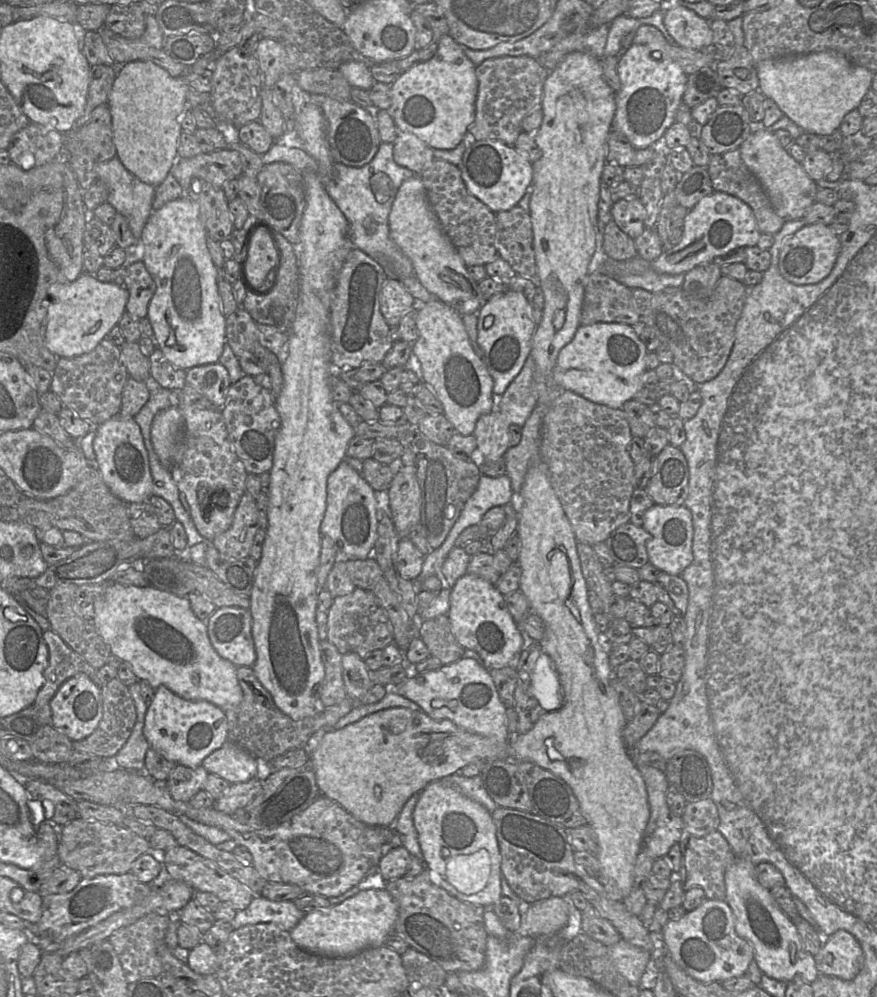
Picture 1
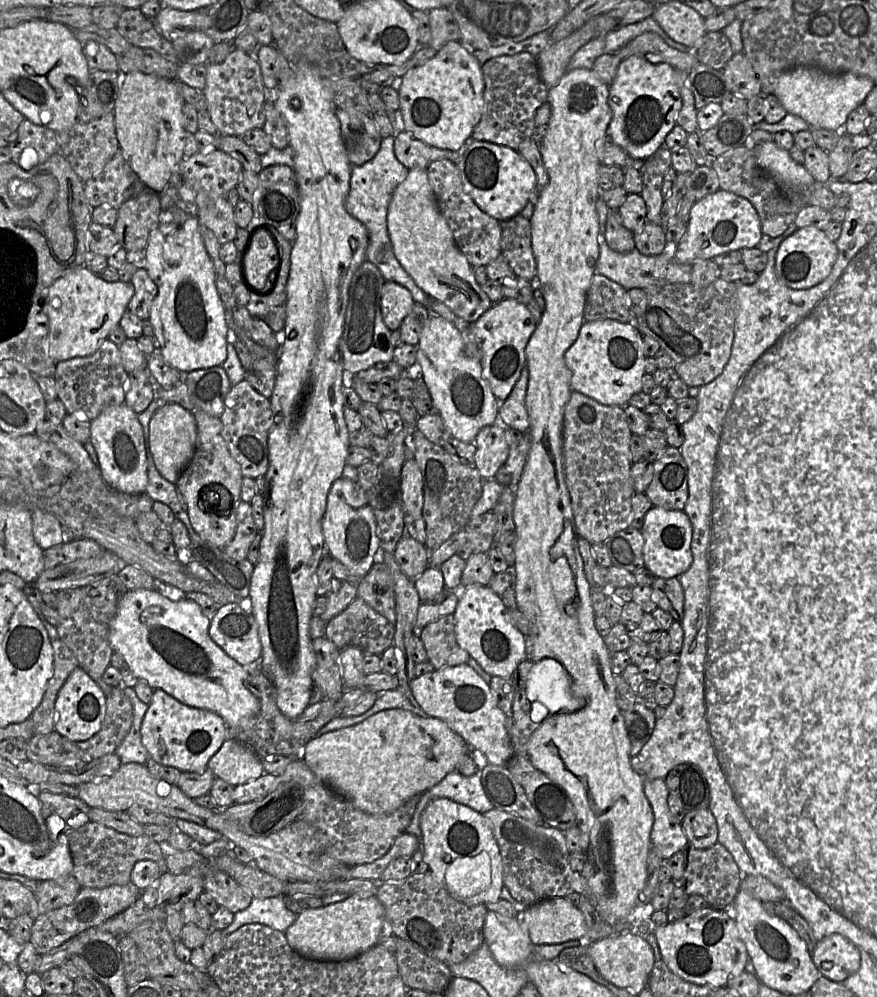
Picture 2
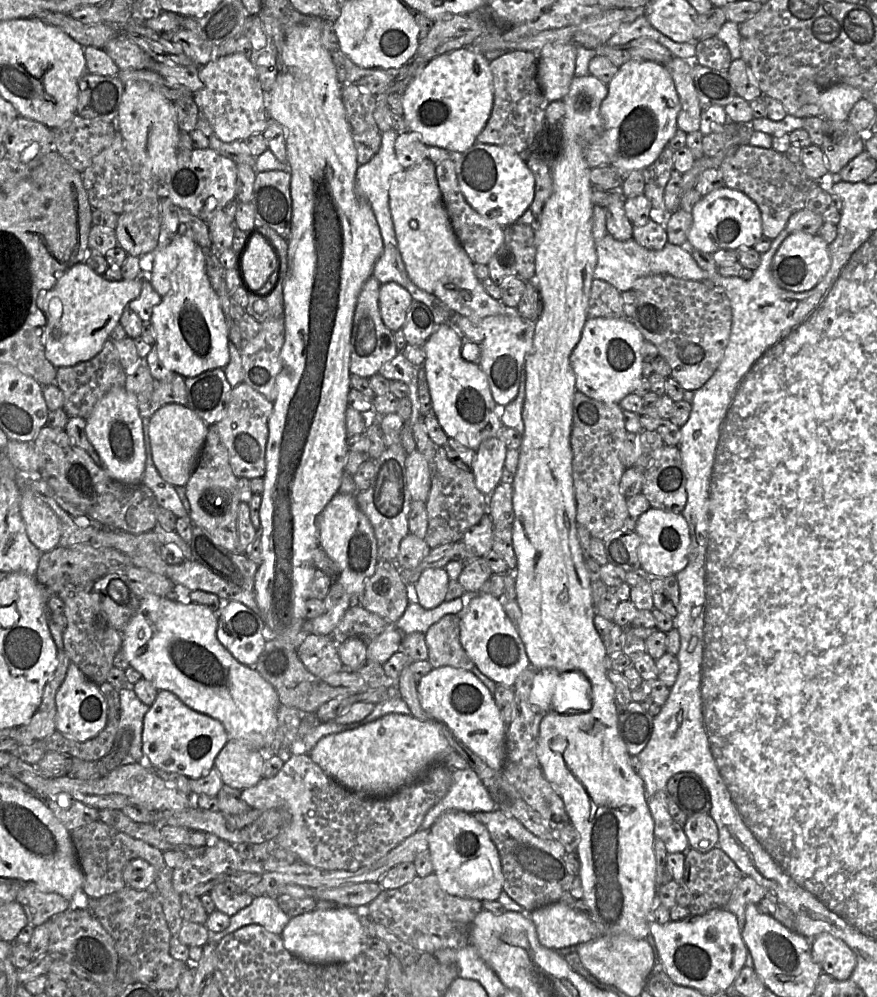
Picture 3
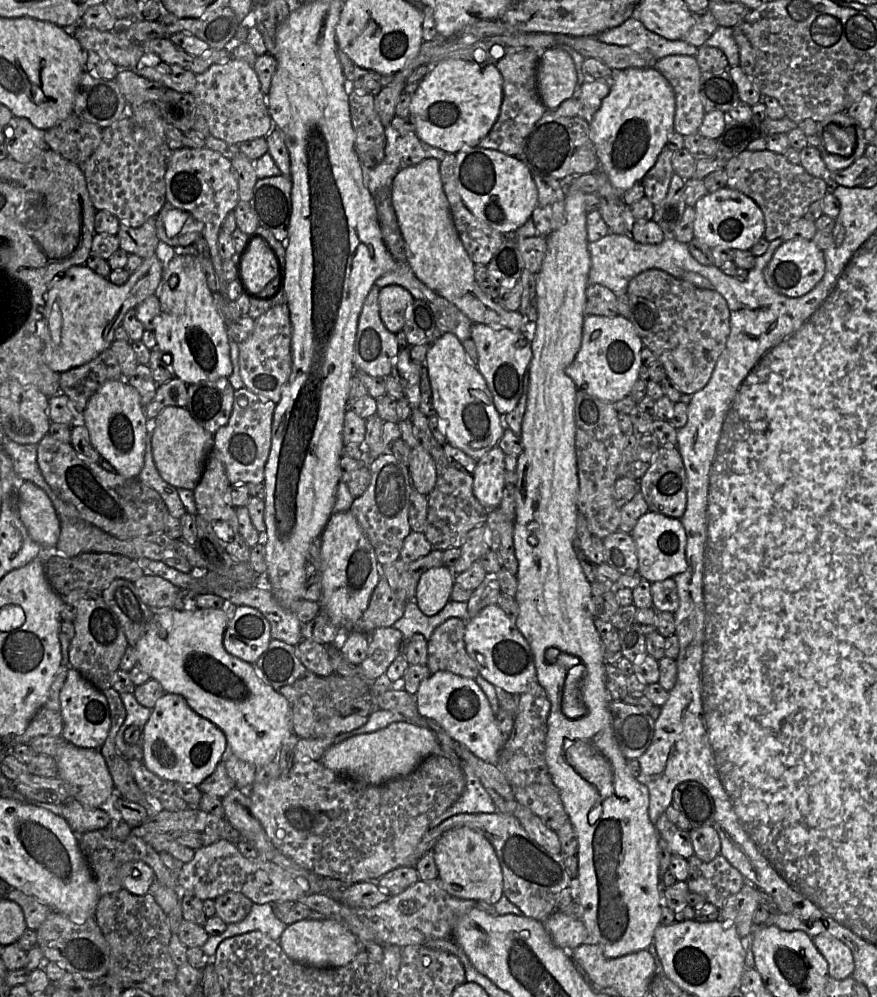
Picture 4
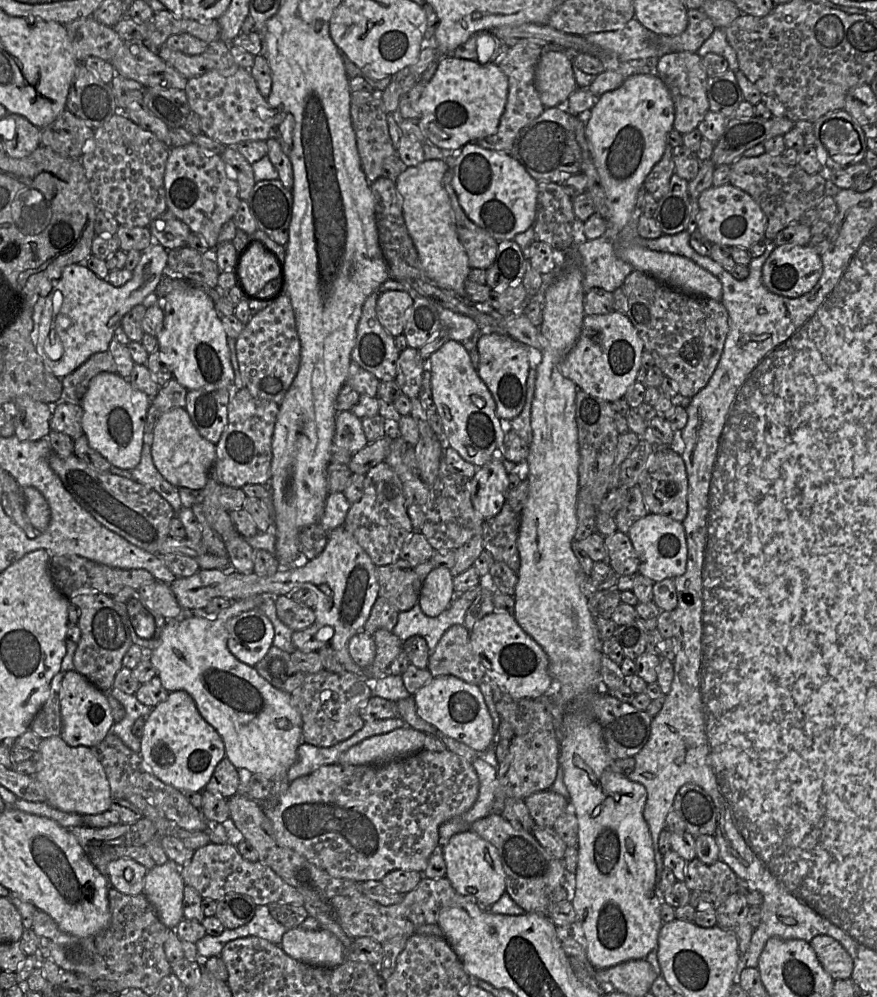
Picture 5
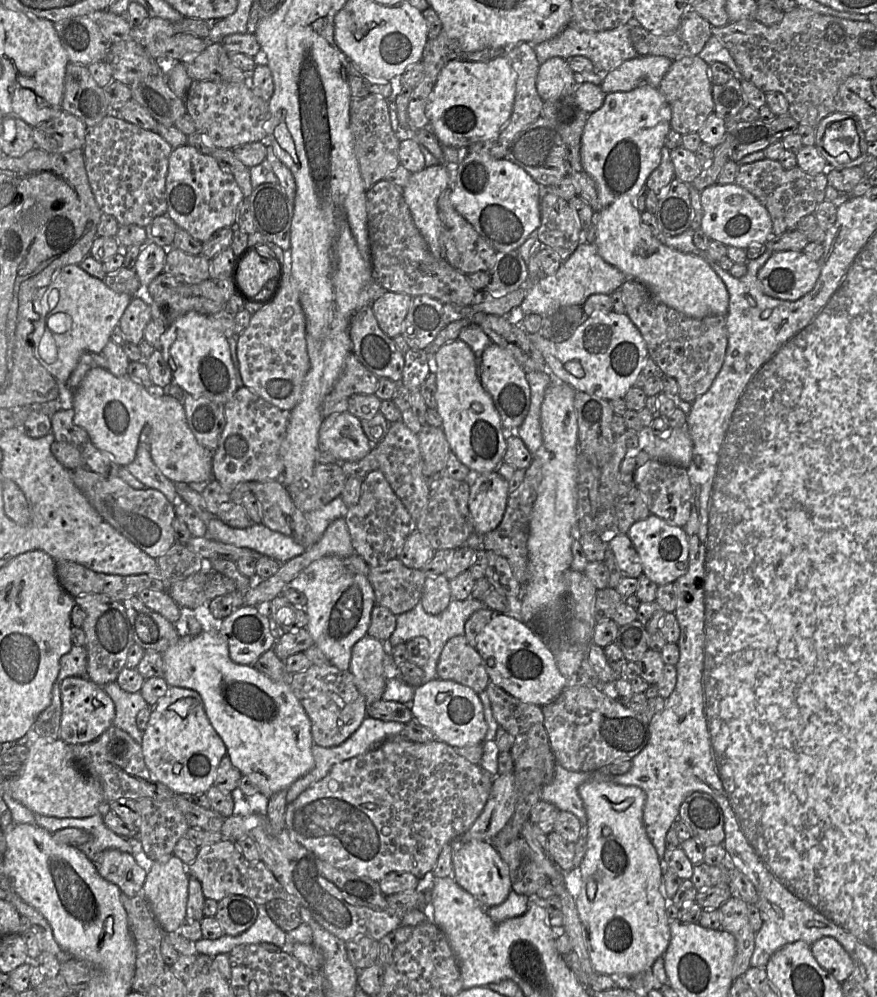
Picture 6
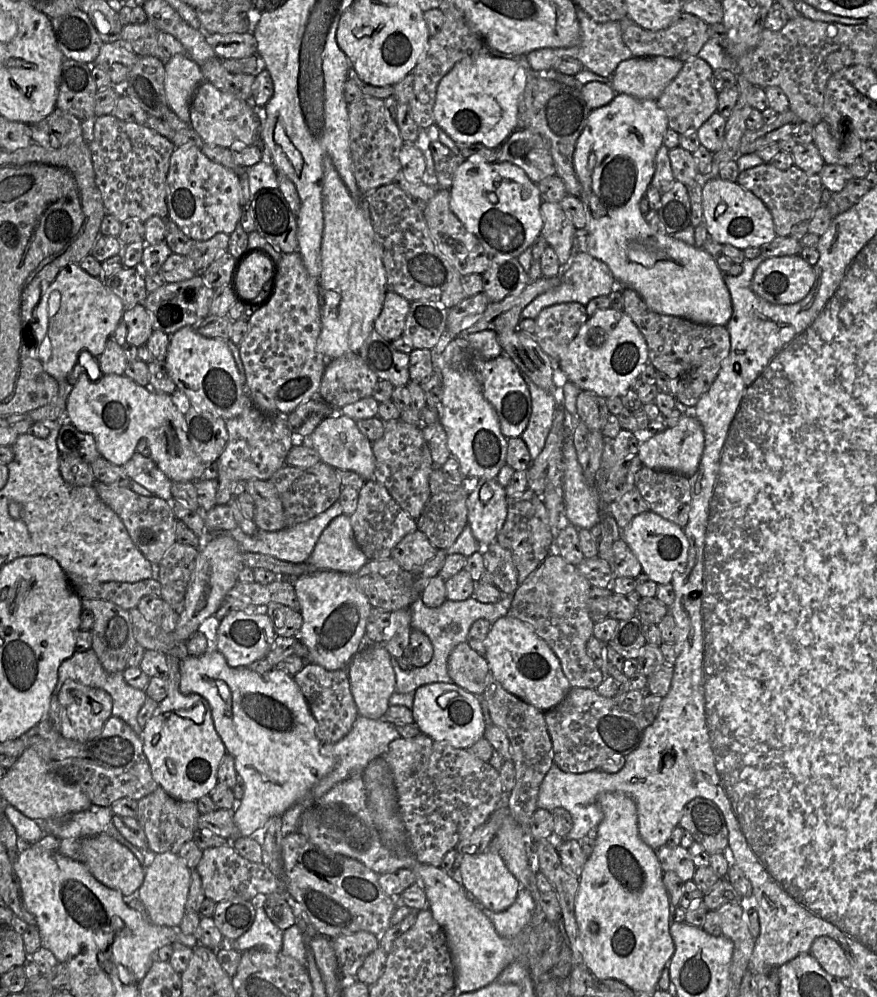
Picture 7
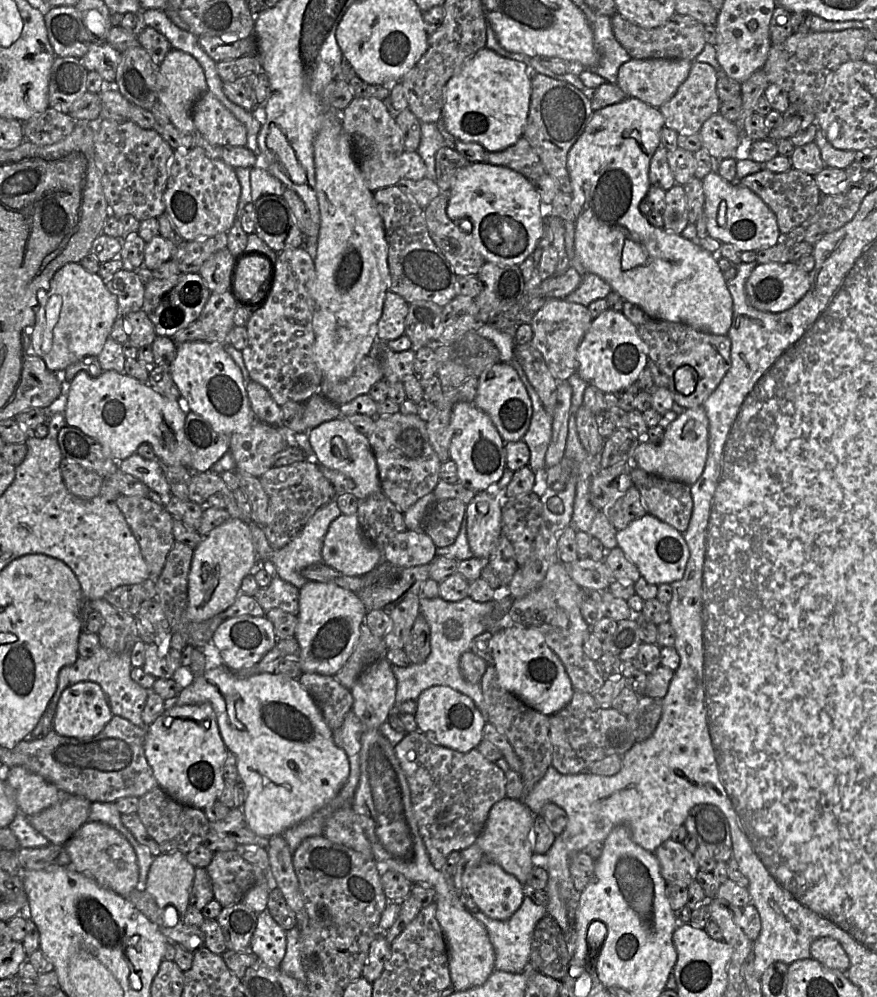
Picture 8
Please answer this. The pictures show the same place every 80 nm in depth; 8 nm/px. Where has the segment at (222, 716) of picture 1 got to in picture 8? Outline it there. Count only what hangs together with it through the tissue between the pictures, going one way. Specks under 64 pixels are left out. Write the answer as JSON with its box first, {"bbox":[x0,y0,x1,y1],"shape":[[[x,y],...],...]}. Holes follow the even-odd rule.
{"bbox":[144,704,227,809],"shape":[[[211,704],[167,707],[146,727],[144,753],[158,787],[172,799],[199,809],[217,800],[227,748]]]}

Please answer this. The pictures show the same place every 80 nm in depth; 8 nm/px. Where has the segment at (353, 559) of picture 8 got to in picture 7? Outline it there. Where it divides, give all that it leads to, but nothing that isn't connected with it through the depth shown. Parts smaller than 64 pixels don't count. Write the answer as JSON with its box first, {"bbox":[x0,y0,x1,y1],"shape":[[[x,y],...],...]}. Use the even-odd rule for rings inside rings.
{"bbox":[305,513,367,573],"shape":[[[343,513],[324,529],[305,563],[317,570],[357,573],[367,562],[354,539],[350,516]]]}

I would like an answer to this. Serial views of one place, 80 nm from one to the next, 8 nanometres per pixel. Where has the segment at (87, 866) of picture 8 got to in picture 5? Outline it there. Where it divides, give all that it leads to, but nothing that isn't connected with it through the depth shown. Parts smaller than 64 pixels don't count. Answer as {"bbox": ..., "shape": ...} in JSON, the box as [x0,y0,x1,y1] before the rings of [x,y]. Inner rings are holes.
{"bbox":[107,858,148,895],"shape":[[[118,858],[107,866],[109,887],[128,895],[143,893],[144,878],[148,869],[131,858]]]}

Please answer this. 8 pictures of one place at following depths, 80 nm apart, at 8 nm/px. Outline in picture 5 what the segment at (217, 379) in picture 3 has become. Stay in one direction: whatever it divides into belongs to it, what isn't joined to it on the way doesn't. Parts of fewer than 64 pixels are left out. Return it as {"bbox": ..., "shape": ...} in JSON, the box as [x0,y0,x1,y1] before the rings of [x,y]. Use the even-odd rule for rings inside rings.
{"bbox":[185,389,231,445],"shape":[[[231,389],[189,390],[185,409],[200,435],[217,445],[228,424]]]}

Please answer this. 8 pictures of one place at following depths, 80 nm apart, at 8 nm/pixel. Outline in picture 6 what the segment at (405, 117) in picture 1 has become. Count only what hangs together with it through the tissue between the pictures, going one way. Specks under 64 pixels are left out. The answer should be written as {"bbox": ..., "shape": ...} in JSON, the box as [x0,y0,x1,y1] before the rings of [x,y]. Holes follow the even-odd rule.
{"bbox":[426,57,516,149],"shape":[[[507,57],[491,61],[451,60],[440,71],[426,105],[426,116],[442,145],[459,149],[496,138],[508,122],[515,100],[516,73]]]}

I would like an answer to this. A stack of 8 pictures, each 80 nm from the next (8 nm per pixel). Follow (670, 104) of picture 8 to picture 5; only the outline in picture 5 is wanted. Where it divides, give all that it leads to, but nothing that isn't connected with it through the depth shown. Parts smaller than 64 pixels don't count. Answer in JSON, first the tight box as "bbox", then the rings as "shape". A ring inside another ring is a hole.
{"bbox":[656,52,709,135],"shape":[[[696,52],[666,53],[656,62],[658,77],[668,88],[674,102],[674,129],[682,135],[696,129],[709,111],[707,97],[708,75],[702,57]]]}

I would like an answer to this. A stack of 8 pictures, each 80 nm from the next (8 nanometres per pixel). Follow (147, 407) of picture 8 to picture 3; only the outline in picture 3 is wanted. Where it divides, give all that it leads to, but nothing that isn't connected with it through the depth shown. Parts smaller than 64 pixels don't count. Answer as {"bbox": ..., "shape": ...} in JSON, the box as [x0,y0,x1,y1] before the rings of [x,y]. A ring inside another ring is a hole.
{"bbox":[86,387,208,486],"shape":[[[125,387],[113,388],[93,407],[86,418],[87,437],[104,463],[106,472],[124,484],[142,482],[145,470],[143,423],[134,393]],[[166,404],[151,416],[149,437],[152,459],[166,482],[173,486],[186,485],[197,465],[208,427],[190,408],[181,404]]]}

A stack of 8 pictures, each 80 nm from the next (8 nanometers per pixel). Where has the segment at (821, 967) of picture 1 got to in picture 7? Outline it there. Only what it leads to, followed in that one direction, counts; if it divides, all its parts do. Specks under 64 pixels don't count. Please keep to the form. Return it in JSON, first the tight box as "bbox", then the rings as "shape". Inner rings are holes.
{"bbox":[810,936,850,981],"shape":[[[828,936],[817,937],[811,945],[810,954],[828,974],[848,981],[850,963],[845,951],[836,940]]]}

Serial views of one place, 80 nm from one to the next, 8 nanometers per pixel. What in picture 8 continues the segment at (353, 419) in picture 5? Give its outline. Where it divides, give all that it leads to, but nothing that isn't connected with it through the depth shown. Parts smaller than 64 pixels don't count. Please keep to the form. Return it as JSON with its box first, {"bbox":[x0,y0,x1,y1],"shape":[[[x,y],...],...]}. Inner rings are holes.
{"bbox":[309,417,382,499],"shape":[[[344,417],[321,423],[309,432],[309,441],[320,465],[337,470],[355,482],[353,494],[364,499],[378,491],[382,491],[377,462],[368,437],[360,433],[353,424]]]}

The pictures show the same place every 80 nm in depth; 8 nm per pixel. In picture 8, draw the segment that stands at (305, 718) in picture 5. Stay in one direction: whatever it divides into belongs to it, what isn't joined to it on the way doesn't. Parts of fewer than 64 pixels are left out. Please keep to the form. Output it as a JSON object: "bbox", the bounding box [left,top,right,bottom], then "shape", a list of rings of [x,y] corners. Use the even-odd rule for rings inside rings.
{"bbox":[298,673,352,731],"shape":[[[302,673],[298,680],[316,703],[329,728],[332,731],[340,728],[346,714],[352,710],[351,690],[342,686],[334,676]]]}

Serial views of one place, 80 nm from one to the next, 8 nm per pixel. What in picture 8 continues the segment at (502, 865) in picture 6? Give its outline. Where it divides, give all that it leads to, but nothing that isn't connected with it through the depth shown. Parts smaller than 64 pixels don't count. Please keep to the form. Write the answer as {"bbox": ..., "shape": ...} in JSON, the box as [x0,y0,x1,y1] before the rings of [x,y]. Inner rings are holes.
{"bbox":[467,862,525,920],"shape":[[[483,862],[473,868],[467,893],[482,913],[495,920],[509,919],[525,897],[522,884],[494,862]]]}

